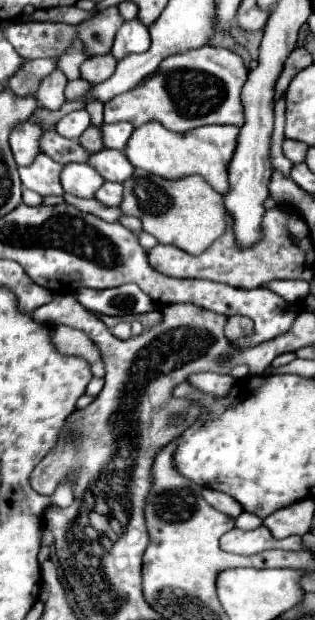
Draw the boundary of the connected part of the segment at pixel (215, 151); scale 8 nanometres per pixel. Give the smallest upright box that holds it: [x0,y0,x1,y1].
[125,122,239,194]

